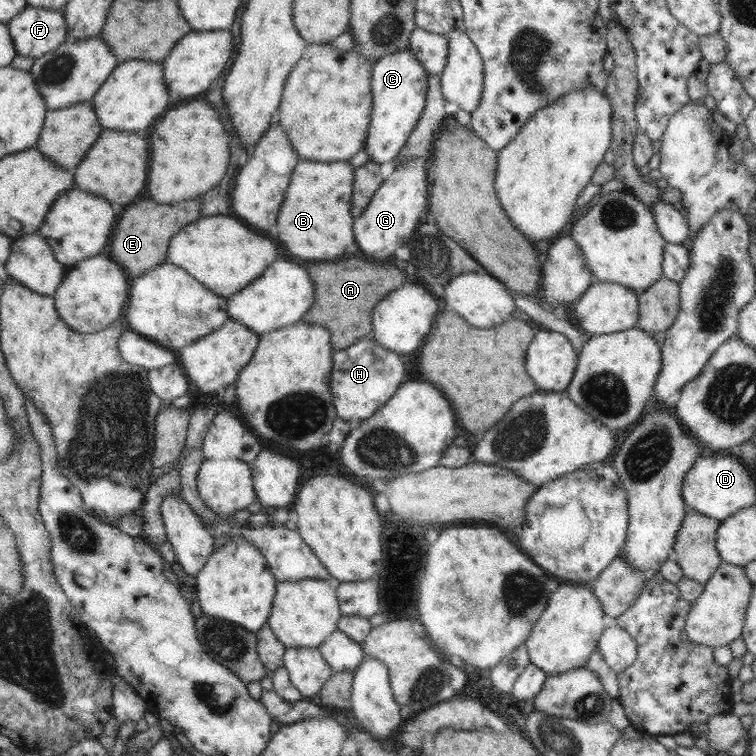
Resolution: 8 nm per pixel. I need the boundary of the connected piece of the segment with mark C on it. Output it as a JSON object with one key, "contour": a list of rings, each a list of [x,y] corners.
{"contour":[[[409,47],[377,59],[372,67],[372,112],[363,151],[369,160],[384,164],[394,160],[406,144],[425,107],[429,74]]]}

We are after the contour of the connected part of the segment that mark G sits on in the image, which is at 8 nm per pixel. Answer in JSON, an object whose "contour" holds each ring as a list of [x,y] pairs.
{"contour":[[[429,157],[405,160],[372,195],[366,210],[353,220],[354,244],[368,260],[386,261],[400,246],[405,246],[413,230],[424,220],[428,210]]]}

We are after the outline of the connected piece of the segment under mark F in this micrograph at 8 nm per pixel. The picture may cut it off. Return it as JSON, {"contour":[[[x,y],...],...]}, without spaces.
{"contour":[[[27,6],[8,22],[14,49],[20,56],[40,58],[68,40],[62,10]]]}

